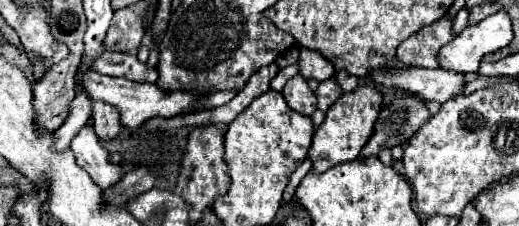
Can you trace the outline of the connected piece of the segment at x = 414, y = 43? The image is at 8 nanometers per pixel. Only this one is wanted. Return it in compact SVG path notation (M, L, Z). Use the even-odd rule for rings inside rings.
M443 16L435 24L421 28L411 38L401 42L401 46L397 48L397 58L405 66L437 68L439 66L439 62L437 62L439 48L455 38L455 34L451 32L451 24L453 24L453 20Z

